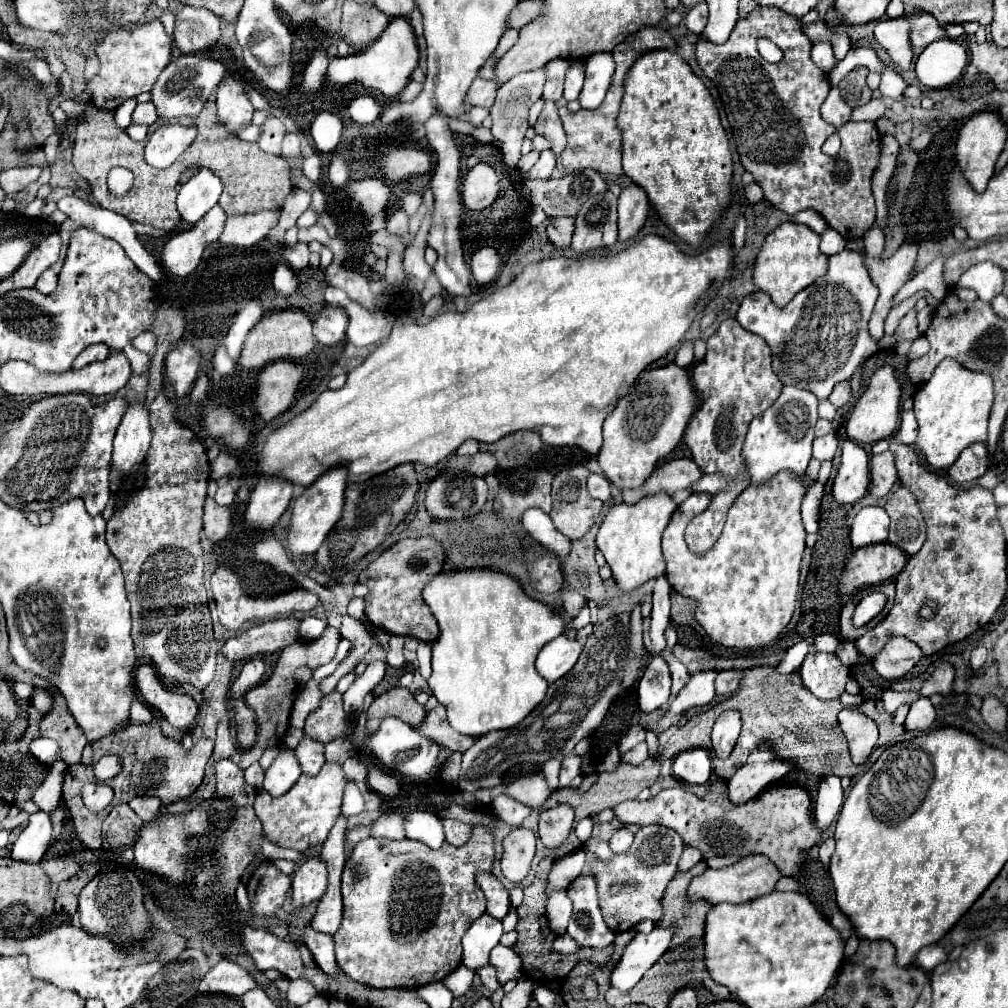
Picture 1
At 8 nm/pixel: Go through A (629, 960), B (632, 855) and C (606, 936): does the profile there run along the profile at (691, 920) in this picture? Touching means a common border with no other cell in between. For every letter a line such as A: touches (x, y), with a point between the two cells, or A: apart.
A: touches (672, 933)
B: touches (663, 897)
C: apart

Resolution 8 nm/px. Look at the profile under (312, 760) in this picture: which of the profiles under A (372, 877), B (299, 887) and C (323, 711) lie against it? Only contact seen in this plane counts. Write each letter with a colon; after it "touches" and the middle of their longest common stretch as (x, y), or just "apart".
A: apart
B: apart
C: touches (314, 739)

